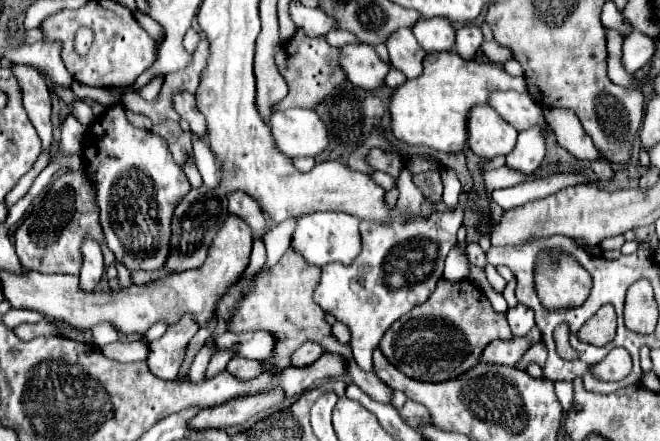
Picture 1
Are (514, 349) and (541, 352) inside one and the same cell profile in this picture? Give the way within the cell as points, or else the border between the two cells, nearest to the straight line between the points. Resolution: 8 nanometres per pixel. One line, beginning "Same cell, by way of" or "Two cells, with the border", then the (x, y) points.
Two cells, with the border (515, 367), (515, 364), (519, 362), (524, 351), (528, 350), (528, 347), (542, 341)

